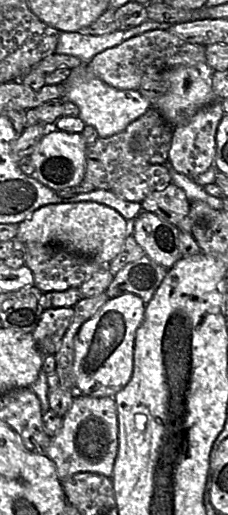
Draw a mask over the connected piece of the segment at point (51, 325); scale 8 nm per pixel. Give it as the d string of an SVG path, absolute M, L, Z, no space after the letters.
M73 307L44 309L38 325L32 333L43 354L54 355L57 352L73 315Z

